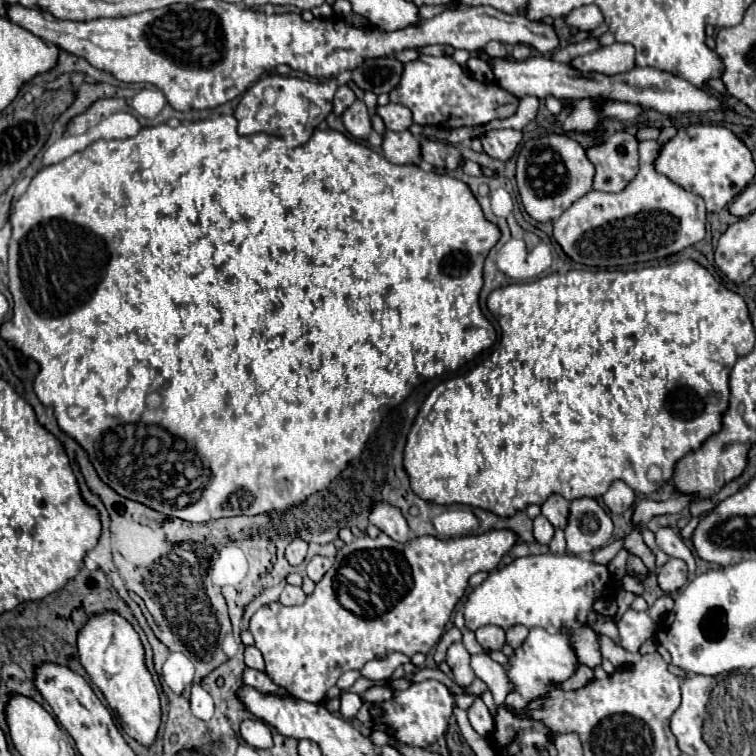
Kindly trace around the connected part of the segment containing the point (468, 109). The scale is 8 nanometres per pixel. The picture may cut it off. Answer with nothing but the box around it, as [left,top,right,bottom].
[391,55,519,127]

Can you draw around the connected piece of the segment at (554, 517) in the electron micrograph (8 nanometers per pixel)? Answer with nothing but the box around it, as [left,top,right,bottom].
[541,495,569,529]

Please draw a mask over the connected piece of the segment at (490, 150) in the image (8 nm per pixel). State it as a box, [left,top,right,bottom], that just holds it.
[481,129,521,161]

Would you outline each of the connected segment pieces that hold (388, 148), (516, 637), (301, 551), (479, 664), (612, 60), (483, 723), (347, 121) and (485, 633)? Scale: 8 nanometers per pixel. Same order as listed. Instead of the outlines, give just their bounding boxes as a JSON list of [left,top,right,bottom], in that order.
[[381,131,421,165],[507,625,529,649],[285,537,307,565],[471,655,511,705],[571,43,635,73],[467,697,491,737],[341,101,371,139],[475,625,505,649]]

